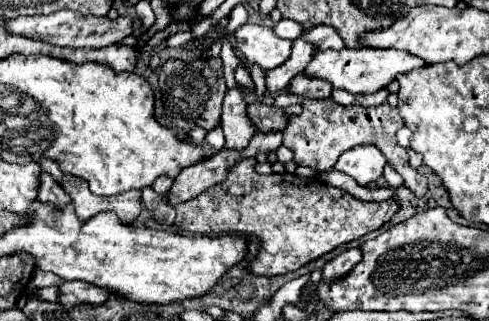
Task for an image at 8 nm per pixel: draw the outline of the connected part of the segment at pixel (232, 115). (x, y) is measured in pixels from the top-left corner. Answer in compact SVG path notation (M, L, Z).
M231 88L225 94L222 104L220 125L225 136L224 148L241 149L248 145L256 129L245 112L241 88Z

